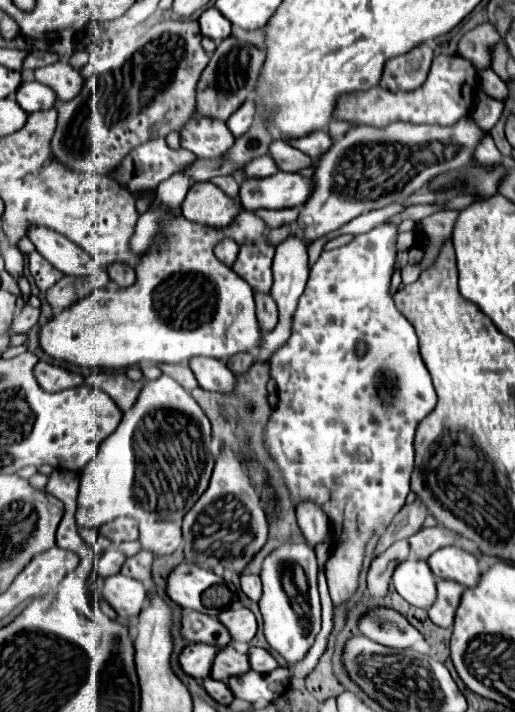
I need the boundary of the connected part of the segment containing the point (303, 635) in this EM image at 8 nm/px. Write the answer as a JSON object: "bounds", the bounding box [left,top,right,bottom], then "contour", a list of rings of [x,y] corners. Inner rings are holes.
{"bounds":[260,544,320,664],"contour":[[[292,544],[274,550],[262,566],[262,584],[264,594],[260,600],[260,612],[264,618],[264,636],[268,644],[288,662],[298,664],[306,658],[308,650],[312,648],[320,628],[320,596],[318,596],[318,560],[314,548],[308,544]],[[302,572],[306,580],[306,588],[298,588],[296,574]],[[292,586],[292,592],[290,592]]]}

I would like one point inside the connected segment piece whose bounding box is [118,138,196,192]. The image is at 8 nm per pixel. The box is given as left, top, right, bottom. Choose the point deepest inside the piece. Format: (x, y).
(145, 167)

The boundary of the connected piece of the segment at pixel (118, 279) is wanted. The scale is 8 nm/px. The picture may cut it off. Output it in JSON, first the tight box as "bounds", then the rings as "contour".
{"bounds":[108,262,136,288],"contour":[[[120,262],[108,266],[108,276],[110,276],[110,280],[114,280],[114,282],[116,282],[118,286],[122,286],[122,288],[130,286],[130,284],[136,280],[134,268],[128,266],[128,264],[120,264]]]}

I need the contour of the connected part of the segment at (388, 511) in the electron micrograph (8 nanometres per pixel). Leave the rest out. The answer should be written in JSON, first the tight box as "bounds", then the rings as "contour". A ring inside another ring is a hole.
{"bounds":[266,224,436,604],"contour":[[[380,224],[374,230],[370,230],[368,234],[360,234],[354,236],[354,240],[342,248],[330,250],[330,252],[322,252],[318,262],[312,266],[310,270],[310,278],[306,284],[304,294],[300,296],[300,304],[294,316],[294,326],[292,326],[292,336],[288,340],[288,344],[284,344],[284,348],[280,348],[272,360],[270,360],[270,368],[272,368],[272,378],[278,384],[278,406],[274,408],[268,428],[266,428],[266,448],[272,454],[272,458],[278,462],[278,468],[282,470],[286,484],[290,488],[292,500],[294,504],[298,504],[300,500],[316,500],[334,530],[334,542],[332,542],[332,554],[326,560],[326,580],[328,580],[328,588],[330,588],[330,596],[334,604],[340,604],[344,600],[348,600],[358,586],[358,574],[360,574],[360,566],[362,566],[362,558],[364,558],[364,546],[368,542],[370,536],[384,532],[384,526],[388,526],[392,522],[392,518],[398,514],[398,510],[404,506],[404,500],[410,492],[410,474],[414,468],[414,432],[418,422],[428,416],[428,412],[432,412],[432,408],[436,406],[436,392],[432,388],[432,380],[430,374],[420,358],[418,352],[418,336],[412,328],[412,324],[396,310],[392,294],[390,294],[390,278],[392,278],[392,266],[396,262],[396,226],[394,224]],[[356,342],[366,342],[368,344],[368,352],[364,356],[356,356],[354,348]]]}

